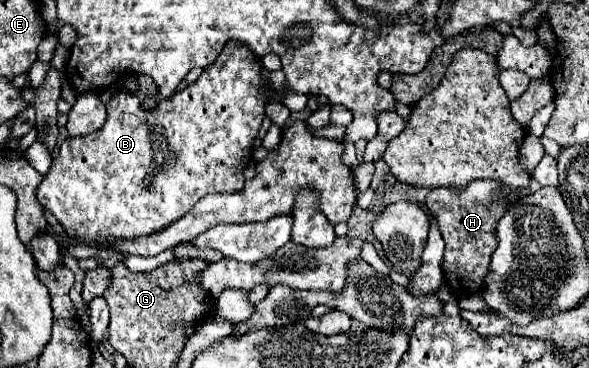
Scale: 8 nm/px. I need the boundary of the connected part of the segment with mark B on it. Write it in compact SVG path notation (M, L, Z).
M229 39L221 51L221 55L203 69L201 77L187 85L183 91L177 91L173 97L169 99L161 99L153 109L143 109L143 101L147 97L153 97L157 93L155 83L147 77L147 75L139 75L139 91L137 93L127 93L127 91L119 91L107 105L107 121L103 125L101 131L93 133L93 135L85 135L85 137L69 137L61 143L59 147L59 155L53 159L49 173L43 177L41 185L37 187L37 201L51 211L57 221L63 225L63 229L69 233L69 237L87 237L87 239L131 239L137 235L151 235L153 231L161 231L165 229L169 223L181 219L201 197L209 195L209 193L237 193L241 191L245 177L243 177L243 169L245 165L251 161L253 157L253 141L259 135L261 129L261 121L265 117L265 105L269 101L269 93L271 93L271 83L261 75L261 61L259 57L241 41L237 39Z

